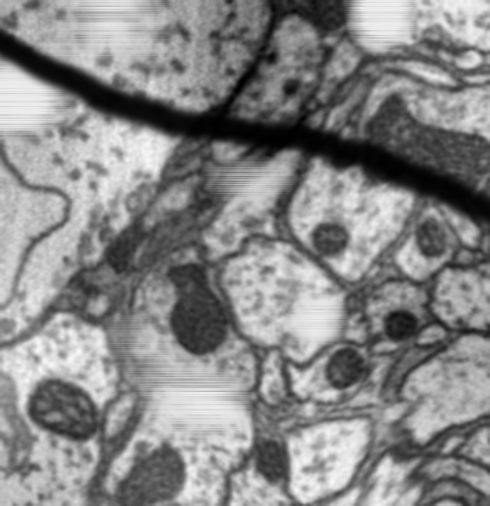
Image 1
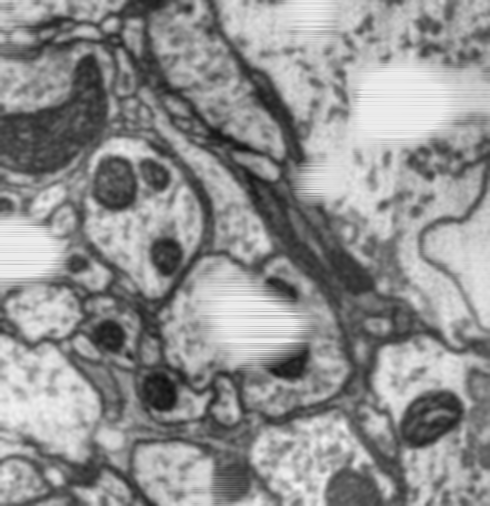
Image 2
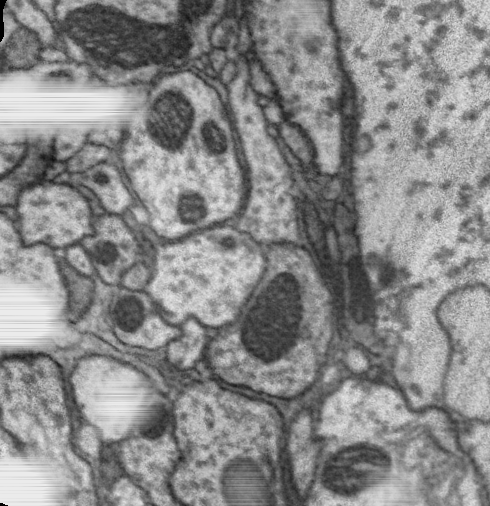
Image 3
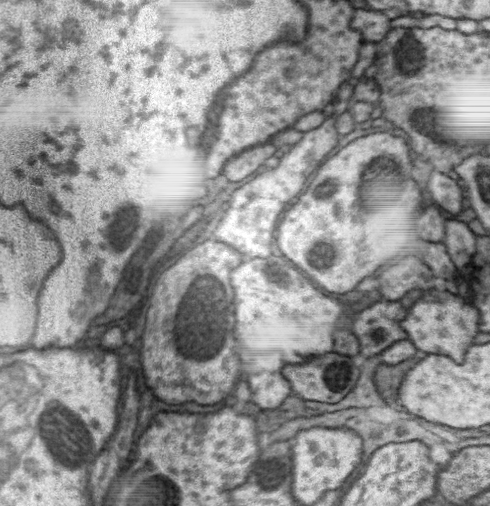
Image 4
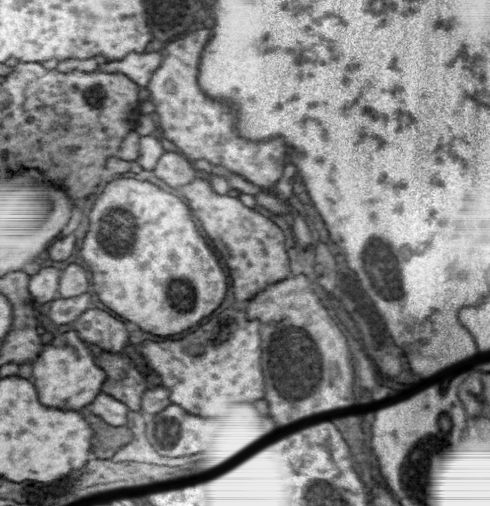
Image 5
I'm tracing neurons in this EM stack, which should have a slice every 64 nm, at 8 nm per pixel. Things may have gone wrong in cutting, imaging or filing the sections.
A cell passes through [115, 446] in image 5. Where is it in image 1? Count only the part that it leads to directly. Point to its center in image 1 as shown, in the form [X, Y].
[415, 356]

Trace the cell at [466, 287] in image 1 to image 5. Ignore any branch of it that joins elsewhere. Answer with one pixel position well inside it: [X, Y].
[65, 375]

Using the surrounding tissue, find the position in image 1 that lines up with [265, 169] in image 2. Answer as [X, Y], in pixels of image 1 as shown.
[230, 151]

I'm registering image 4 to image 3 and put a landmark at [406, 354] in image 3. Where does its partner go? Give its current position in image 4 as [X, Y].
[75, 311]

